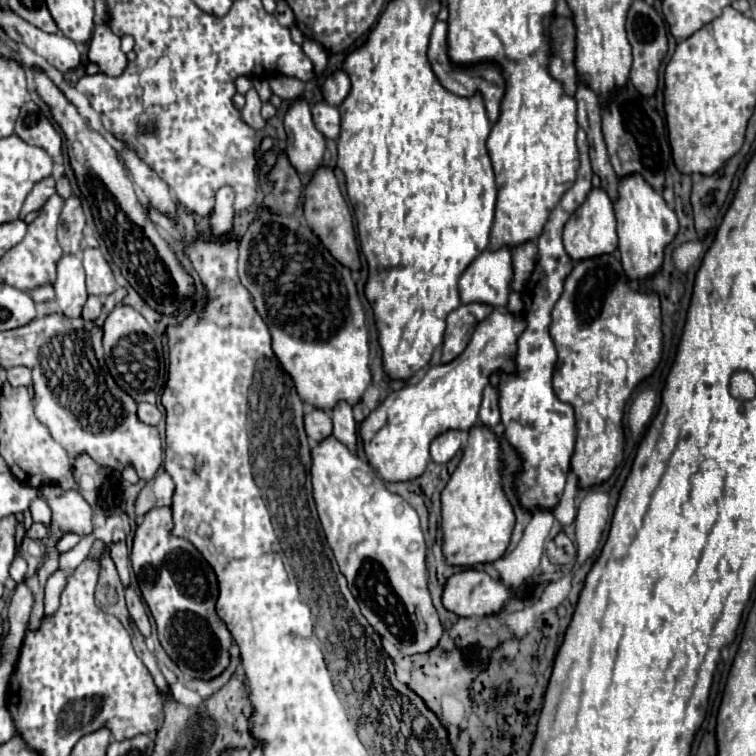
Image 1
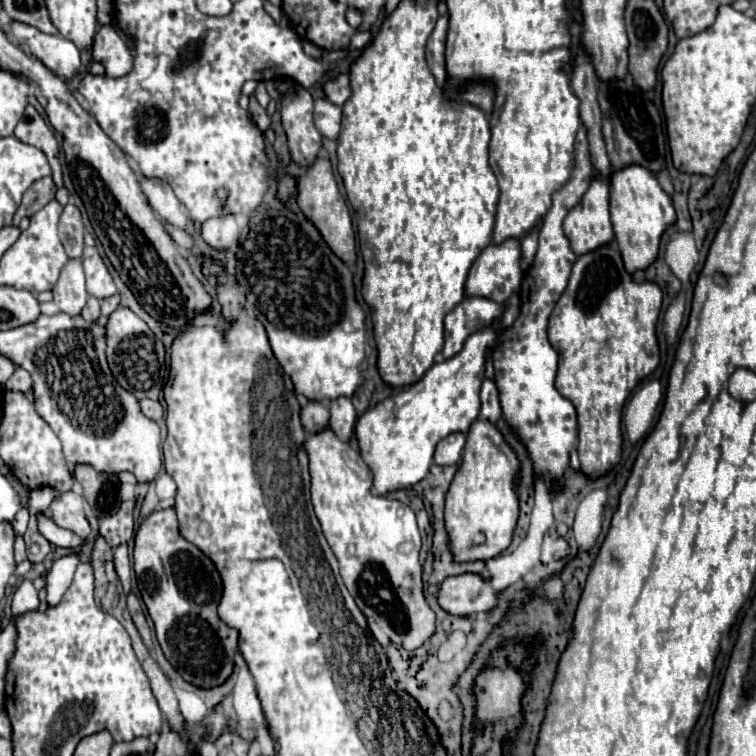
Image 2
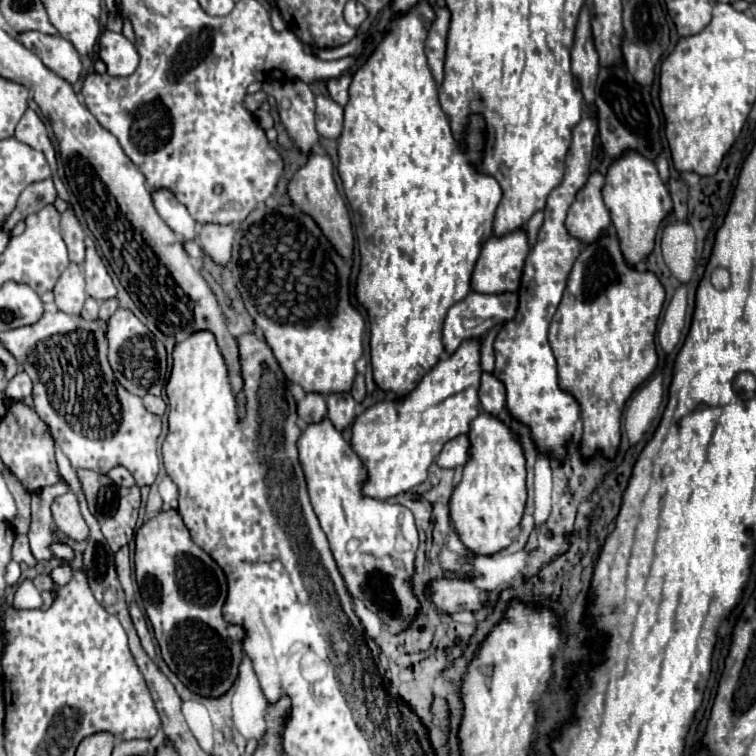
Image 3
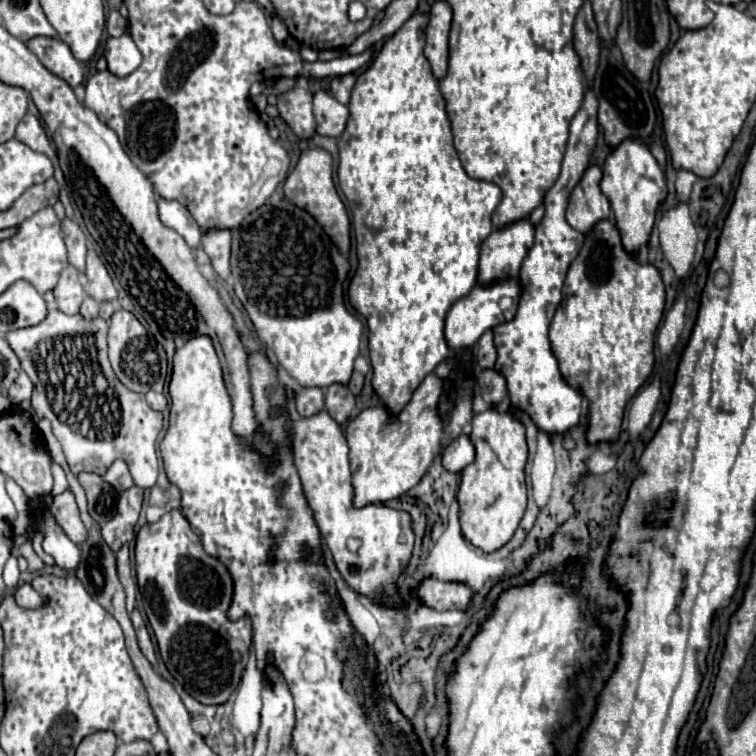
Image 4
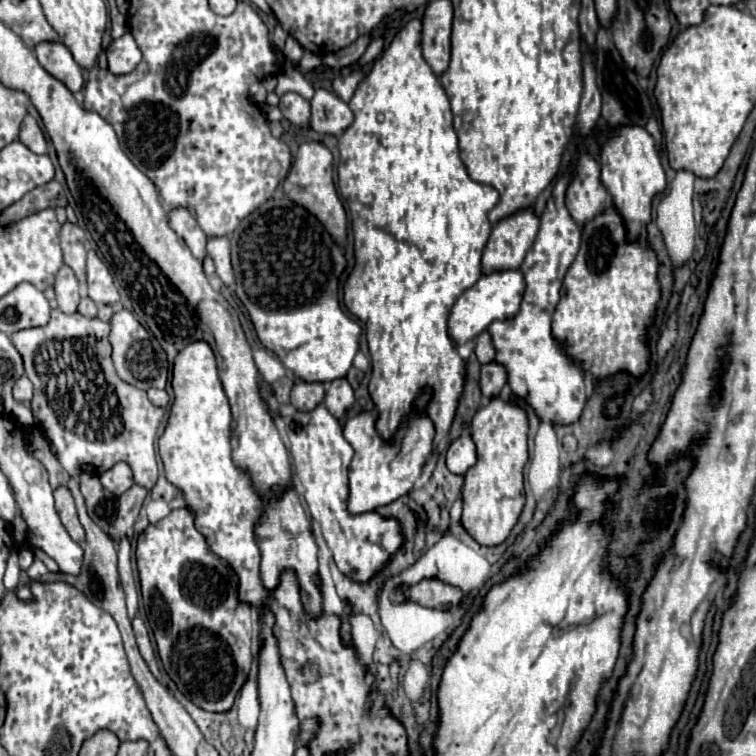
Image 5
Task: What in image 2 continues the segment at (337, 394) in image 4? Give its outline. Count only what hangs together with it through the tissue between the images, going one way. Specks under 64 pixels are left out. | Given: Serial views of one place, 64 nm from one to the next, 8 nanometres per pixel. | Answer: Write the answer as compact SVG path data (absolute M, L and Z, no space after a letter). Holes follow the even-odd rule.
M336 398L330 402L330 428L342 442L350 442L356 426L356 412L350 398Z

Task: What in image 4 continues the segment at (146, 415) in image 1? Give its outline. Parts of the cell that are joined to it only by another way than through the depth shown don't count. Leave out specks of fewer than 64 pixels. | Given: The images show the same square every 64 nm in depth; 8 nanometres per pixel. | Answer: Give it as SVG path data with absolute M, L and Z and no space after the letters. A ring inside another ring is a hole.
M152 390L146 394L146 402L152 406L152 410L158 410L158 412L162 412L168 404L164 394L158 394L158 392L152 392Z

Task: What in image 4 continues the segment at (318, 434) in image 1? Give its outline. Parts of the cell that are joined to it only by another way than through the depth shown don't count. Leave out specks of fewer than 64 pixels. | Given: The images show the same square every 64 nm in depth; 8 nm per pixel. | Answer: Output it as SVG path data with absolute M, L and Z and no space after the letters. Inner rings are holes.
M304 388L296 396L296 410L302 418L308 418L312 414L318 414L324 410L324 390L320 388Z

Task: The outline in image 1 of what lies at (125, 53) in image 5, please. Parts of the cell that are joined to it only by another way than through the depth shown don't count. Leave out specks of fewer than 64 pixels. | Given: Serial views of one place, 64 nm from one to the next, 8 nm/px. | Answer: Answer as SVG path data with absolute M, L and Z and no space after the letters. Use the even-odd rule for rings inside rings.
M98 24L92 30L88 42L88 60L100 66L100 72L108 76L118 76L128 64L126 54L120 50L120 38L110 32L106 24Z

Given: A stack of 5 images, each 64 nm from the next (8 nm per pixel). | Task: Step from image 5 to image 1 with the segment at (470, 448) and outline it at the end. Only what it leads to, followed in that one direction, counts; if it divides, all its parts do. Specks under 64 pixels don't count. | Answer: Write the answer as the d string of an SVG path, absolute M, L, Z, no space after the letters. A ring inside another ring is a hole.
M448 430L440 436L436 436L432 440L432 446L430 446L430 458L436 462L436 464L444 464L444 462L450 462L450 458L460 450L462 446L462 438L460 438L460 430Z

